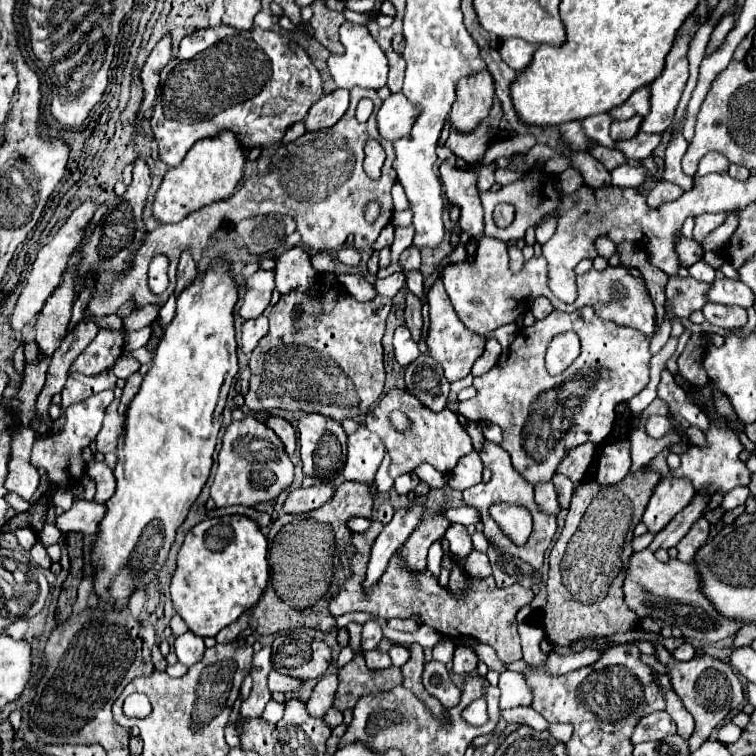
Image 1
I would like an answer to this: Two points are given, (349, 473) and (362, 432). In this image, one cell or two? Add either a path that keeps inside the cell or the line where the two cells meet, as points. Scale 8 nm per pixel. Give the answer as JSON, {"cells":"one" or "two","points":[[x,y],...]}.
{"cells":"one","points":[[357,453]]}

